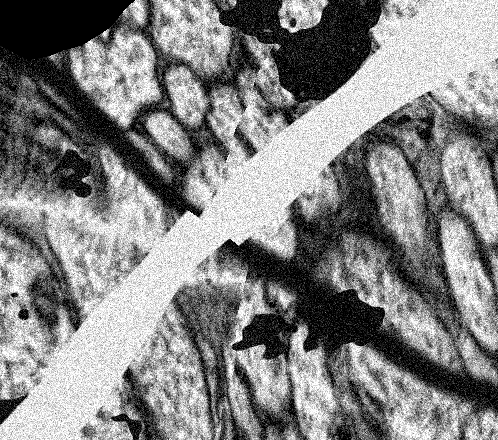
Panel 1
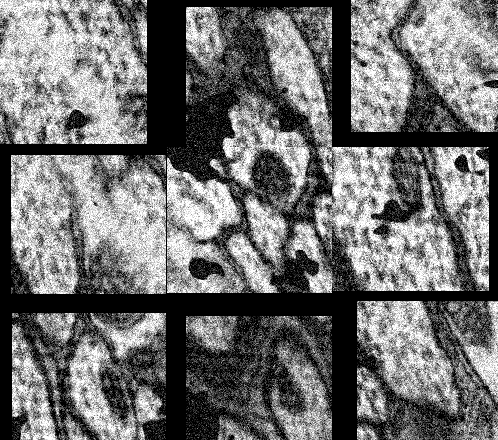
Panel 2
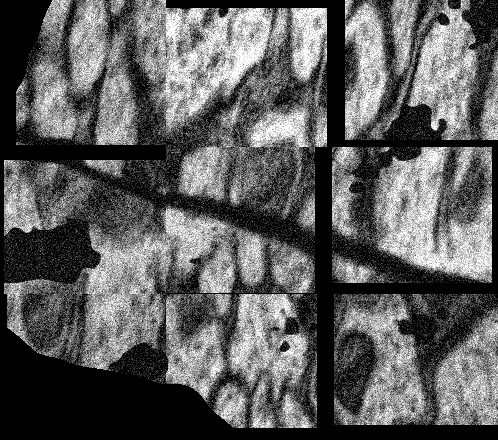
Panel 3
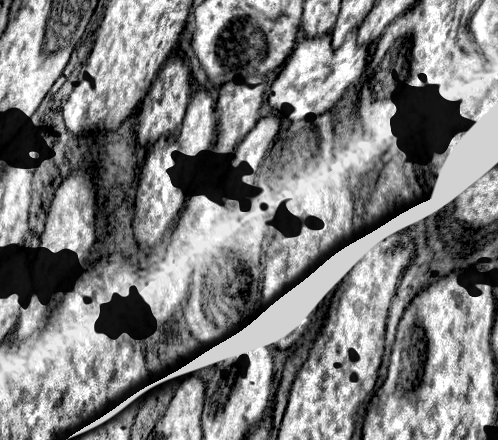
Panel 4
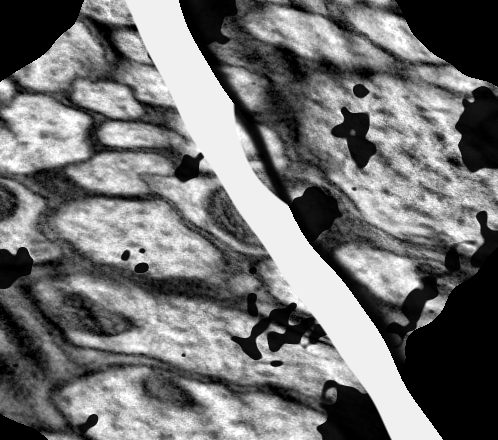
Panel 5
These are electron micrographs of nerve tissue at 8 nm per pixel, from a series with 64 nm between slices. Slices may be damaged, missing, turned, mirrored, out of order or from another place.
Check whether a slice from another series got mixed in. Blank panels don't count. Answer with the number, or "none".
none

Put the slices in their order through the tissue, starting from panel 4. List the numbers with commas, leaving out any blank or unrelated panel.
4, 2, 3, 5, 1

